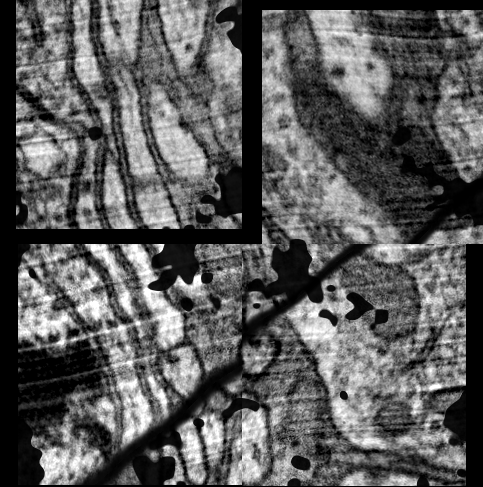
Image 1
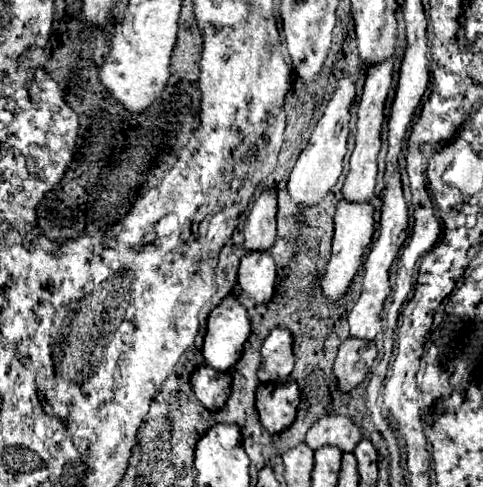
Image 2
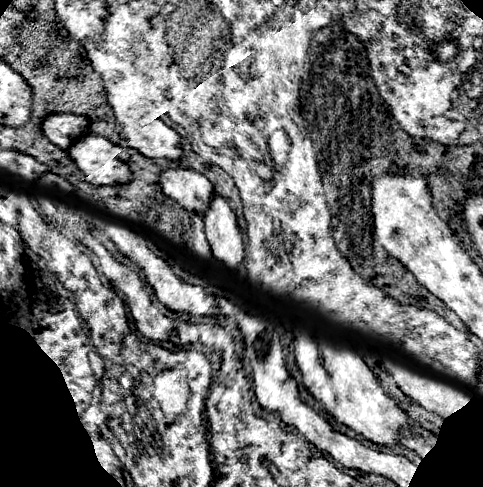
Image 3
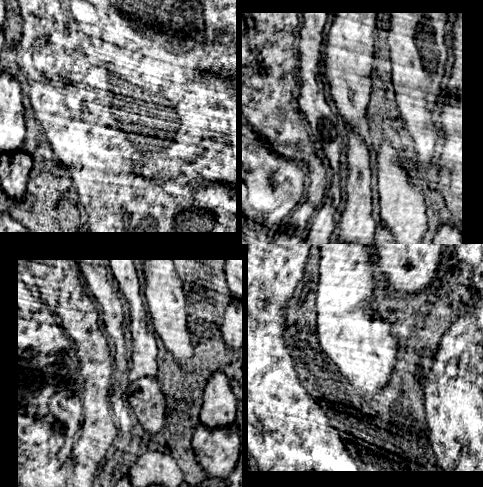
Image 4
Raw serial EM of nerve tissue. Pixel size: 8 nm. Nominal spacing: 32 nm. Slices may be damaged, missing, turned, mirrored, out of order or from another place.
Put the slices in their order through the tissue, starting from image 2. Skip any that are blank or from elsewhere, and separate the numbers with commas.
2, 1, 3, 4

